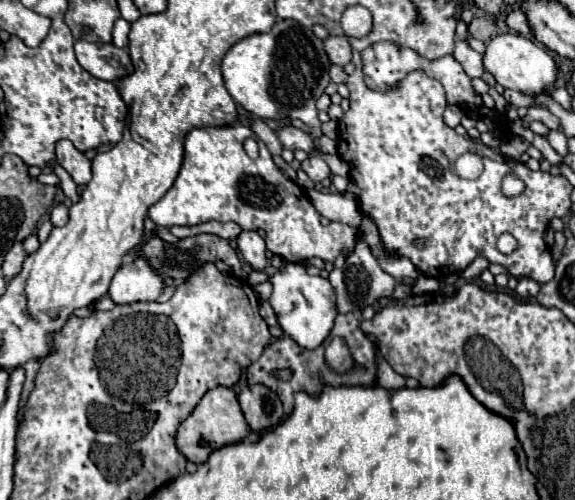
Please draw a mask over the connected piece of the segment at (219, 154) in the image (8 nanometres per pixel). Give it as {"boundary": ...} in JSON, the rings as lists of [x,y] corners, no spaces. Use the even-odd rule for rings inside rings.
{"boundary":[[[221,126],[221,128],[195,128],[185,136],[185,158],[183,158],[183,166],[179,176],[175,178],[173,186],[167,190],[167,194],[149,208],[149,218],[157,224],[157,226],[195,226],[195,224],[203,224],[209,220],[217,220],[217,222],[235,222],[239,224],[241,230],[257,230],[263,228],[267,232],[265,236],[265,244],[267,250],[271,250],[275,256],[287,260],[287,262],[307,262],[309,258],[321,258],[323,262],[335,262],[335,258],[341,252],[353,252],[359,236],[357,236],[357,228],[351,226],[343,226],[343,224],[321,224],[321,214],[315,210],[315,206],[311,204],[307,192],[295,184],[293,180],[287,180],[281,170],[275,166],[271,152],[267,150],[267,146],[251,132],[251,128],[247,126]],[[247,138],[255,138],[257,146],[259,146],[259,158],[249,158],[243,150],[243,142]],[[337,236],[347,236],[349,242],[337,242]]]}

